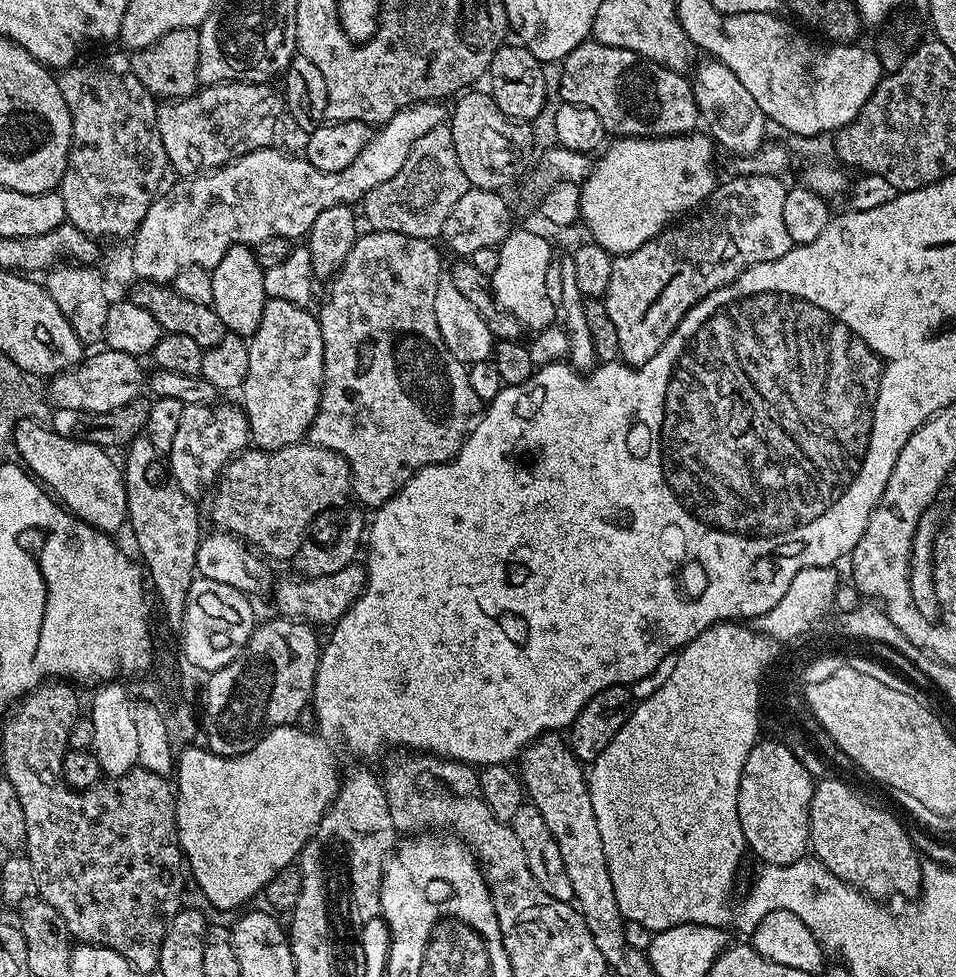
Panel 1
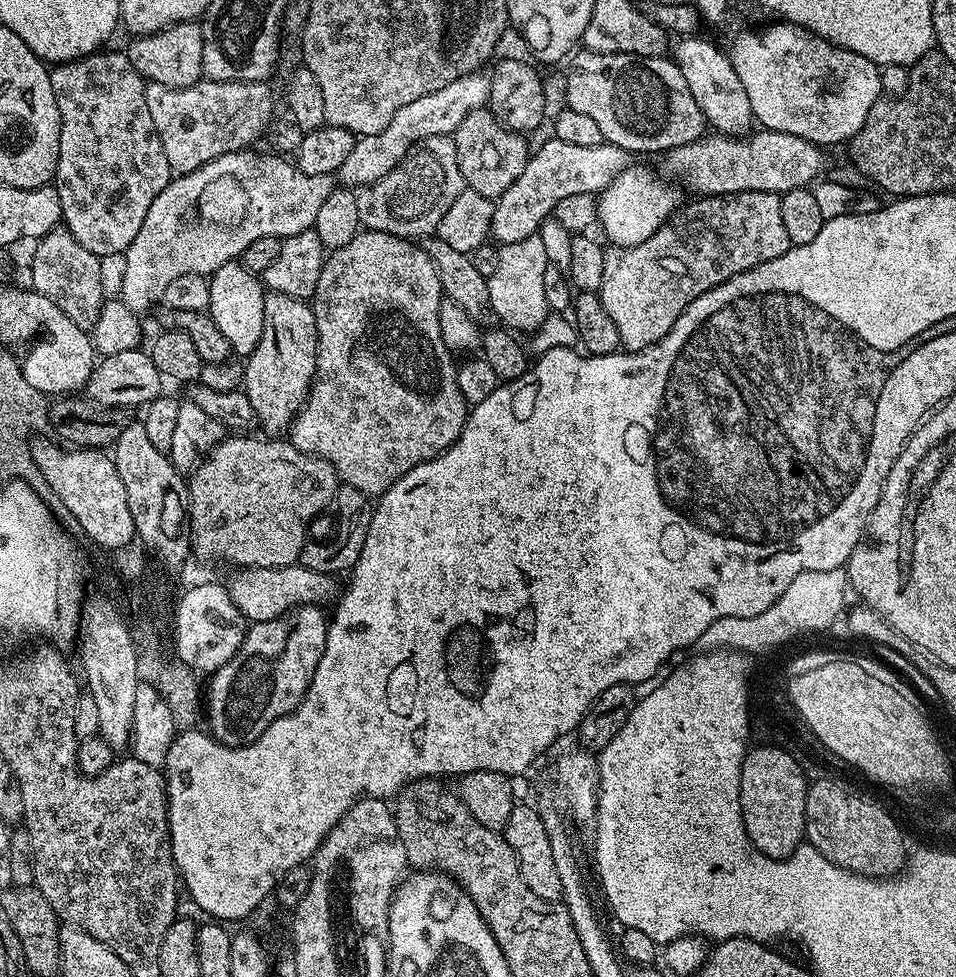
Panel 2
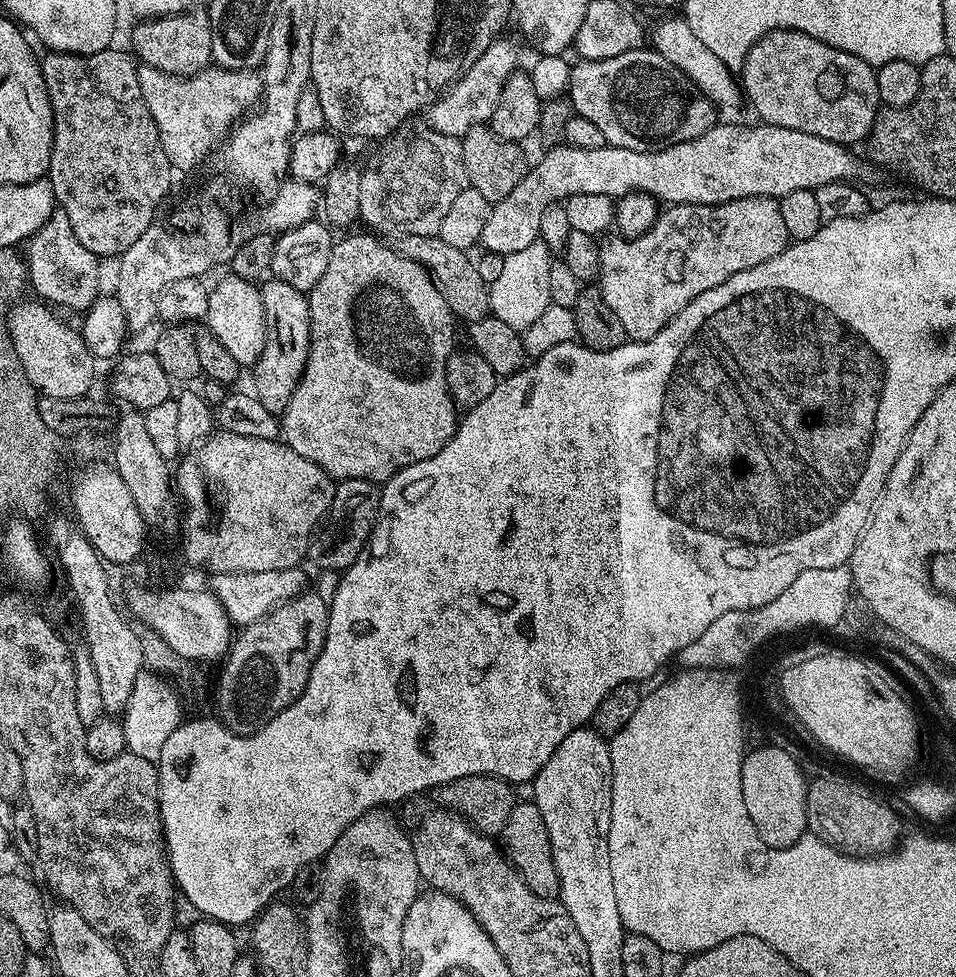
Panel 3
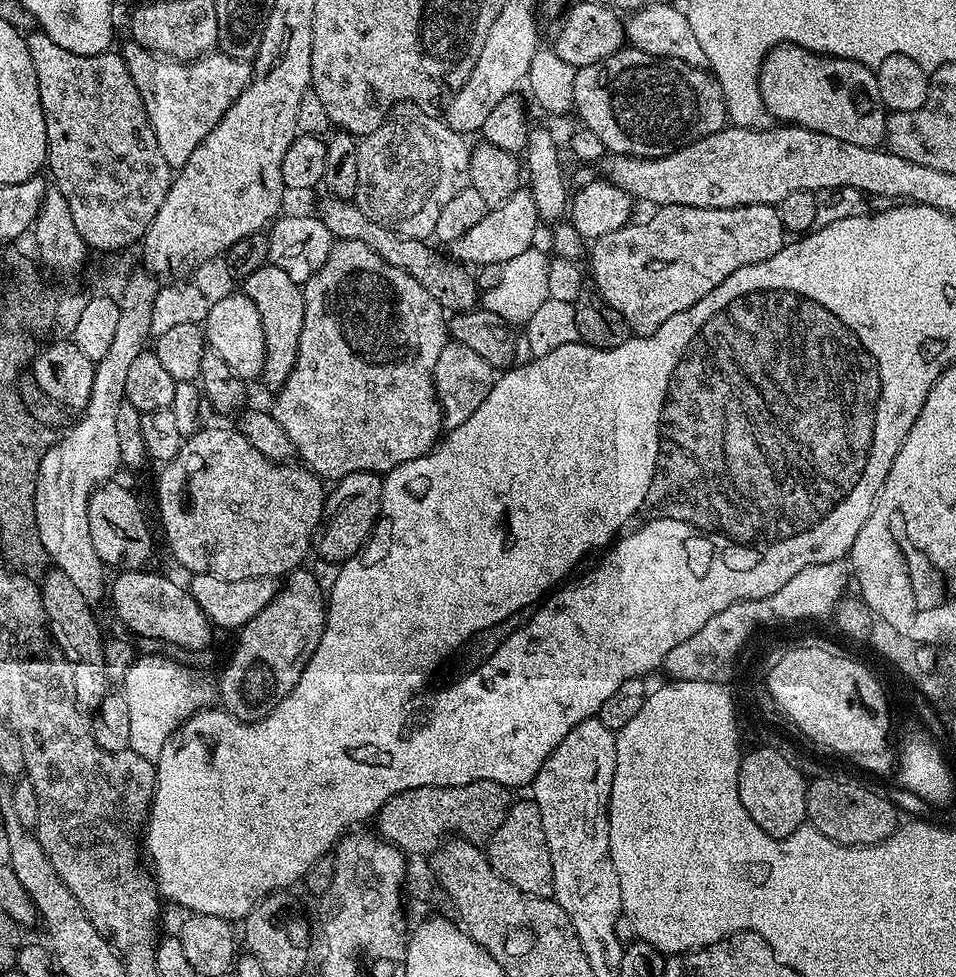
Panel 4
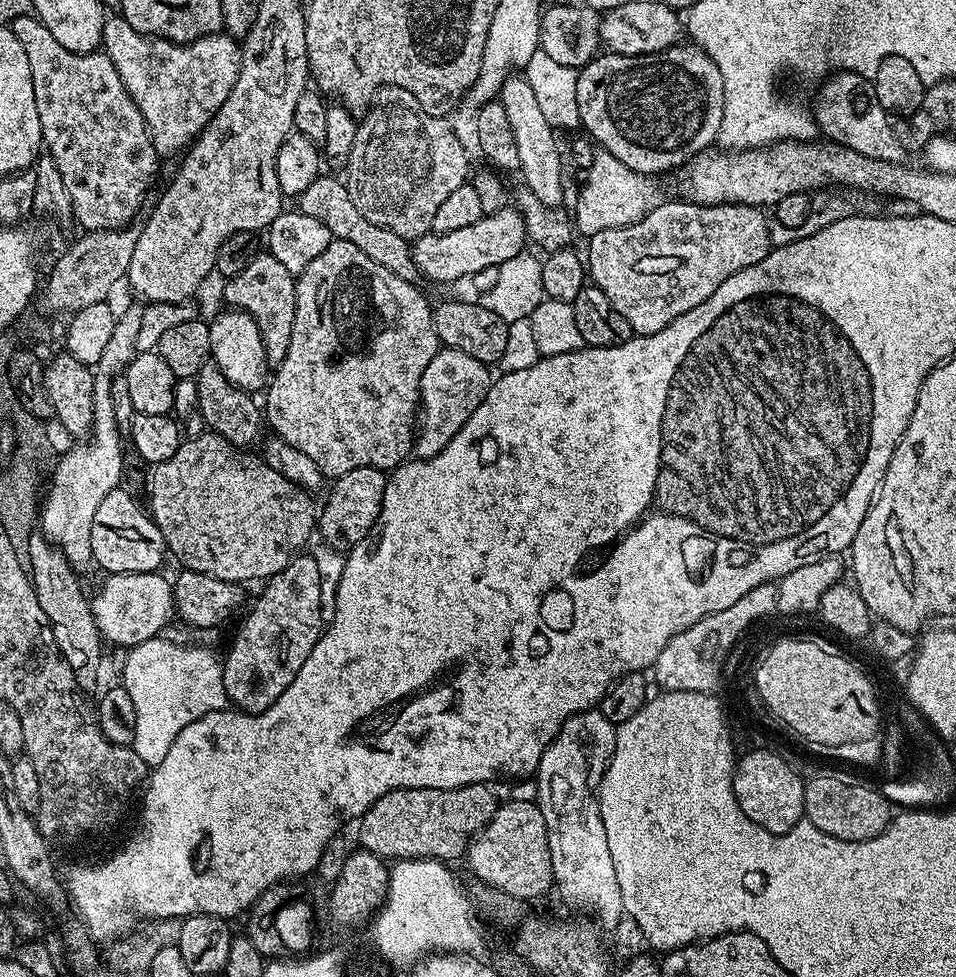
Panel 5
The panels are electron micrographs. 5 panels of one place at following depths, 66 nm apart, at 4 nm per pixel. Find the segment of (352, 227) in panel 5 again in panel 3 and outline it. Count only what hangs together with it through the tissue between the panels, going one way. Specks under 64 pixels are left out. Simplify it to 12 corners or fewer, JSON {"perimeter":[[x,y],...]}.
{"perimeter":[[435,236],[398,248],[432,275],[453,317],[489,315],[489,285],[465,249]]}

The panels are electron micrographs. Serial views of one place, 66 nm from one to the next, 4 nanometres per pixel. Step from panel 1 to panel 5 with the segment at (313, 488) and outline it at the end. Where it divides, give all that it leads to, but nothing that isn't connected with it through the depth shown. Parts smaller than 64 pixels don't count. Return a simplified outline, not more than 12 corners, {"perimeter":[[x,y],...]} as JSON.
{"perimeter":[[206,430],[152,472],[190,572],[278,574],[313,497]]}

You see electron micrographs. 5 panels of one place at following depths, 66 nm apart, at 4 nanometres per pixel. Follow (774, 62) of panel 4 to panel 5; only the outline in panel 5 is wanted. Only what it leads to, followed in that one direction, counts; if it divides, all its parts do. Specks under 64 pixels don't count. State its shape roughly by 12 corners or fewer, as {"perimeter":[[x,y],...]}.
{"perimeter":[[836,70],[816,126],[831,143],[895,164],[905,145],[869,77]]}

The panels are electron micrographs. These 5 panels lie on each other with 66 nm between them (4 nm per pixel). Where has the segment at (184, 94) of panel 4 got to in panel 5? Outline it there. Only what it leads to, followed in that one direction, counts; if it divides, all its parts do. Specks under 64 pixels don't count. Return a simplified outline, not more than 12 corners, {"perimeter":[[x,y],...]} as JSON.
{"perimeter":[[104,21],[102,51],[156,151],[183,153],[238,82],[227,34]]}

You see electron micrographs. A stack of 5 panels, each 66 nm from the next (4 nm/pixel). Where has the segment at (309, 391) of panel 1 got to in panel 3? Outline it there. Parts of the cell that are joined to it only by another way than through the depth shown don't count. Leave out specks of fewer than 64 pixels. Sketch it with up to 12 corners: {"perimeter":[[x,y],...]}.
{"perimeter":[[259,285],[266,342],[251,391],[266,410],[292,401],[312,341],[305,293]]}

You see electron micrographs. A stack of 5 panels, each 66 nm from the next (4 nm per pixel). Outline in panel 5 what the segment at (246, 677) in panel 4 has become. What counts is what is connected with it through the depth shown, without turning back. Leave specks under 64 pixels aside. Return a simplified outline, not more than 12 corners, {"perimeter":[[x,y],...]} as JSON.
{"perimeter":[[293,556],[223,657],[226,694],[261,712],[326,627],[320,564]]}

